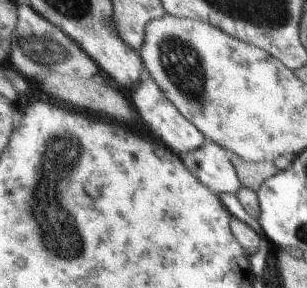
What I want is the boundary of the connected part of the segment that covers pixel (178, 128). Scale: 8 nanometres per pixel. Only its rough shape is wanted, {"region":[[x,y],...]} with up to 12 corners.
{"region":[[147,69],[128,97],[173,153],[196,151],[207,139],[165,97]]}

